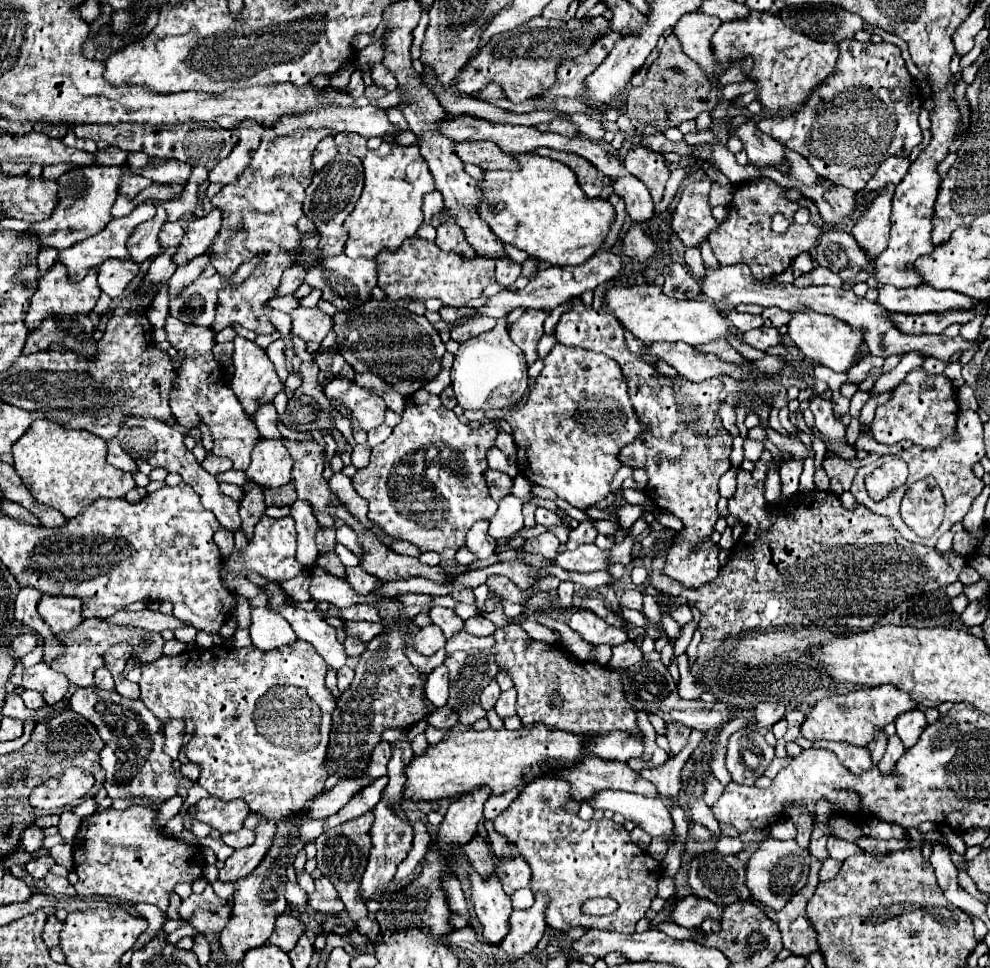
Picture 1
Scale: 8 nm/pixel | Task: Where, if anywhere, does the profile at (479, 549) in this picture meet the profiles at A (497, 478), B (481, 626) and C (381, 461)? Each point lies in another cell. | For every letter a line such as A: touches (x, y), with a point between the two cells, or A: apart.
A: apart
B: apart
C: touches (471, 527)

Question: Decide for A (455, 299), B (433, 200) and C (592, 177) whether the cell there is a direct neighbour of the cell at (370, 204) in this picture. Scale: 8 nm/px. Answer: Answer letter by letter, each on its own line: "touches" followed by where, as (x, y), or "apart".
A: touches (396, 249)
B: touches (422, 204)
C: apart

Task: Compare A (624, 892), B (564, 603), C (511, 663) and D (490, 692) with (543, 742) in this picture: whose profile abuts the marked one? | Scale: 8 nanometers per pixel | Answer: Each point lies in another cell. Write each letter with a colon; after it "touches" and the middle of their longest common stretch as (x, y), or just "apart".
A: touches (529, 782)
B: apart
C: touches (555, 730)
D: apart

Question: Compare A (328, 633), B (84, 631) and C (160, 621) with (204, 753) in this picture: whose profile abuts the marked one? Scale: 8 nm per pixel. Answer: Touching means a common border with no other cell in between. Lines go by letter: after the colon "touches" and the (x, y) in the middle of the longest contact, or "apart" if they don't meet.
A: touches (315, 650)
B: touches (151, 661)
C: apart

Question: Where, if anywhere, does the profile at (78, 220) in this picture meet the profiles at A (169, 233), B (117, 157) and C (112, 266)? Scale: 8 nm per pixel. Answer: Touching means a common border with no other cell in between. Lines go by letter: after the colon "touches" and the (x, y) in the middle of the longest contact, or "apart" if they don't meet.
A: apart
B: touches (109, 165)
C: apart

